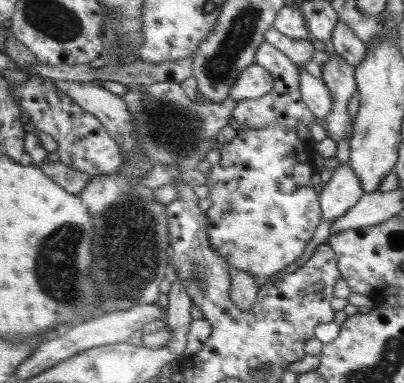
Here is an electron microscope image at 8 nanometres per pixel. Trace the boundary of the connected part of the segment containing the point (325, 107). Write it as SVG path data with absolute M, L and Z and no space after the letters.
M298 72L298 88L301 103L307 111L320 121L325 120L331 107L329 90L319 78L311 76L308 72Z

